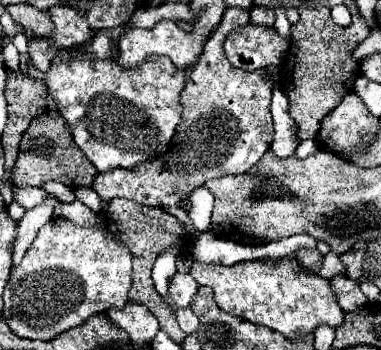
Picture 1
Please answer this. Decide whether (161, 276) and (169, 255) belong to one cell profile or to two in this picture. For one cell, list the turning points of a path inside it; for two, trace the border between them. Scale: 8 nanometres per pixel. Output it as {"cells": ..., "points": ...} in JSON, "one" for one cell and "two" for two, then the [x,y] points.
{"cells":"one","points":[[165,266]]}

